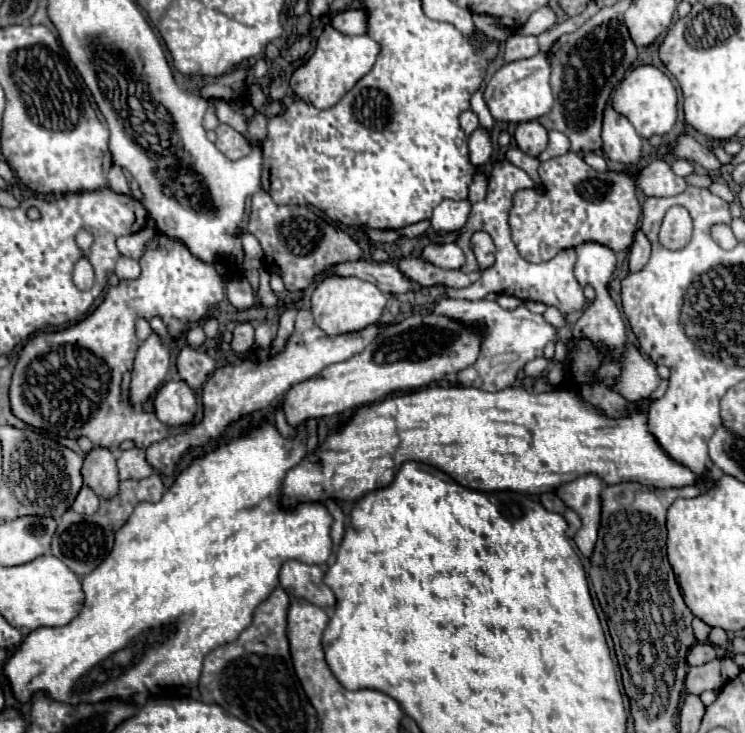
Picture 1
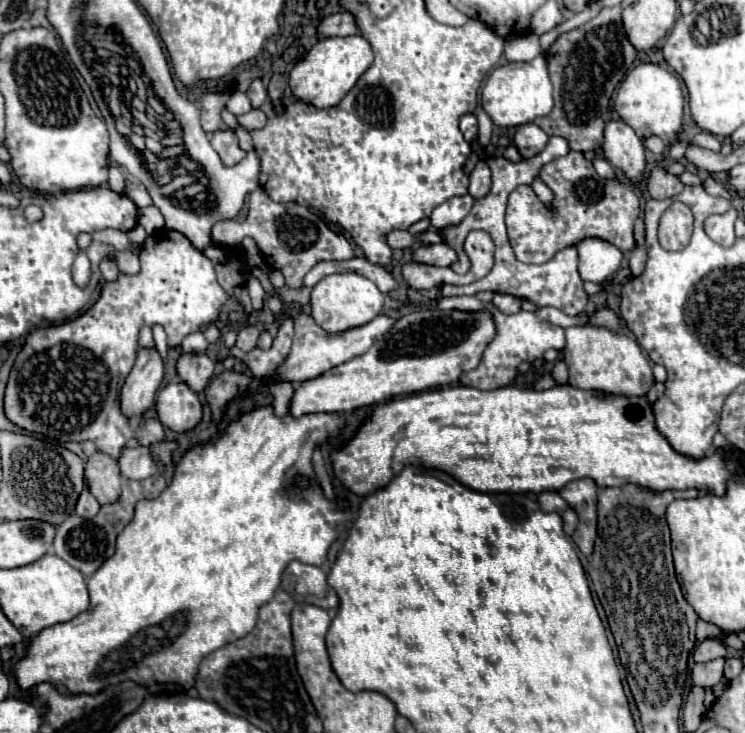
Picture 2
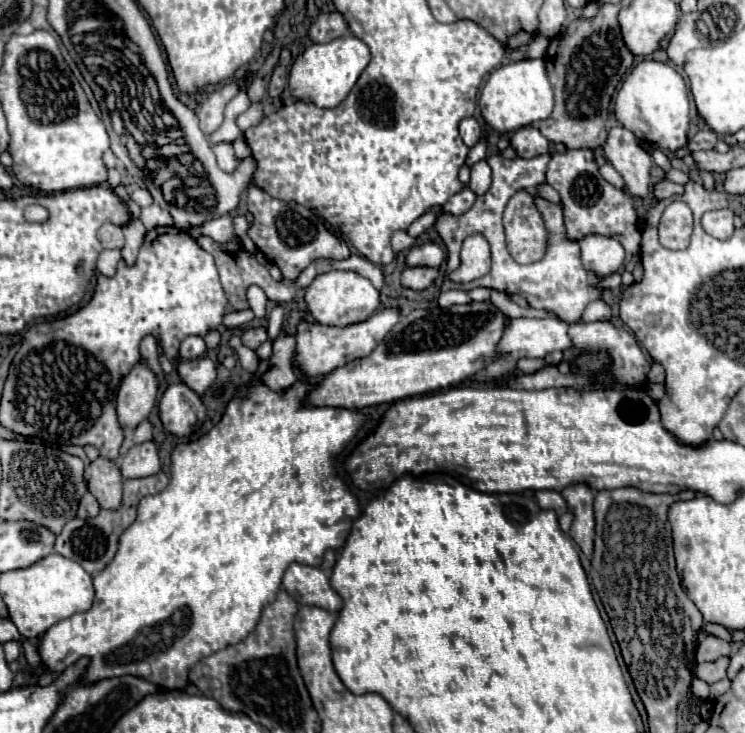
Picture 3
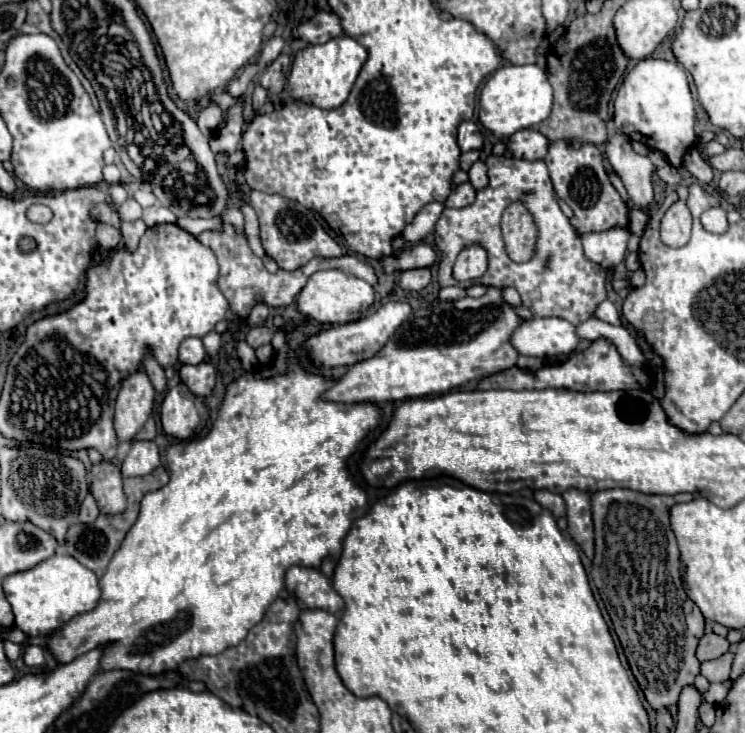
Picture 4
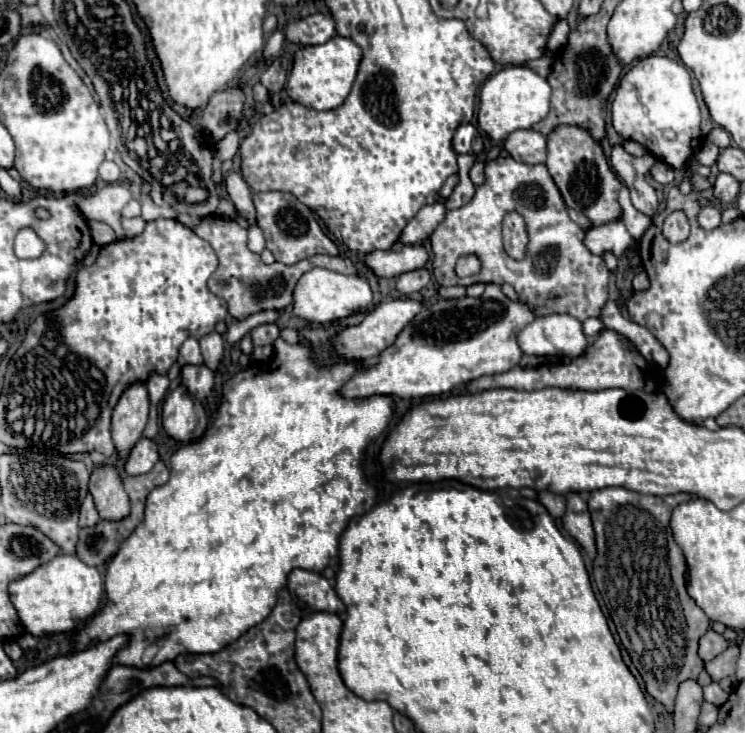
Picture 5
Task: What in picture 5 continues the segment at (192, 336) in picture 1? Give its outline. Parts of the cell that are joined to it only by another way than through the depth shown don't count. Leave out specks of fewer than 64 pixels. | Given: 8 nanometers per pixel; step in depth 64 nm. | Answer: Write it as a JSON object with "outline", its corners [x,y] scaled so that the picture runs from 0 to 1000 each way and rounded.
{"outline":[[[252,461],[244,475],[242,475],[242,486],[239,486],[239,497],[250,499],[250,497],[271,497],[271,483],[268,483],[268,472],[263,461]]]}

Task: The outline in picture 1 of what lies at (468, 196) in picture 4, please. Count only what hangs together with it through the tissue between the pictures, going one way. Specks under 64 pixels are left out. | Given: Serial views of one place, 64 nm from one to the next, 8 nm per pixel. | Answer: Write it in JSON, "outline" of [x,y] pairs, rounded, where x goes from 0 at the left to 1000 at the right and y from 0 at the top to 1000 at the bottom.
{"outline":[[[596,273],[583,284],[577,306],[585,317],[612,317],[631,292],[631,273]]]}

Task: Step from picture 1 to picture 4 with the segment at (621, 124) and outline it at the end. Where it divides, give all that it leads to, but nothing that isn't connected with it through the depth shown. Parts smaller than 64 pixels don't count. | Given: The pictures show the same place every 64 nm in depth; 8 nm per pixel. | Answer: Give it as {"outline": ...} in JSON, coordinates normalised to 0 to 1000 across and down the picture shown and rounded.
{"outline":[[[824,183],[813,194],[813,213],[821,232],[835,243],[851,281],[870,284],[878,273],[875,218],[870,213],[856,213],[846,199],[846,188],[838,183]]]}

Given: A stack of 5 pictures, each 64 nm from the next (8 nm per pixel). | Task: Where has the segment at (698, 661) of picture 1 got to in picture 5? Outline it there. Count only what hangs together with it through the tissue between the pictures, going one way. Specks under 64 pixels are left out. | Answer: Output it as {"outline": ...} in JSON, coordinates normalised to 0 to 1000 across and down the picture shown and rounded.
{"outline":[[[950,859],[942,870],[940,870],[940,898],[945,903],[961,898],[964,892],[969,892],[972,887],[977,884],[977,876],[969,865],[958,862],[958,859]]]}

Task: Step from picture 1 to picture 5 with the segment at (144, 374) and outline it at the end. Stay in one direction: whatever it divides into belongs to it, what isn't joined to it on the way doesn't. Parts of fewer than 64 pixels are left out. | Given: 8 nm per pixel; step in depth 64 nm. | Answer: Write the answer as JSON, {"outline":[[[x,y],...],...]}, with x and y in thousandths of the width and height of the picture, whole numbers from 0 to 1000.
{"outline":[[[191,521],[177,524],[158,546],[150,565],[150,600],[158,625],[169,625],[183,600],[191,598],[191,587],[199,573],[199,532]]]}

